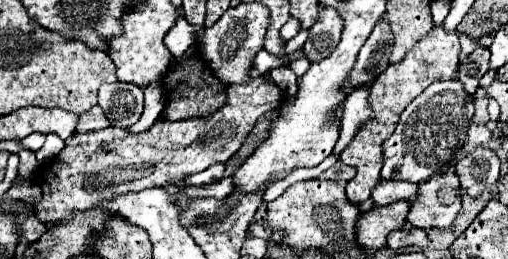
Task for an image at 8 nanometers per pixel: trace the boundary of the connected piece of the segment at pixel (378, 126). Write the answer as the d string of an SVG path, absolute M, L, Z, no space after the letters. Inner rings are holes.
M434 27L430 35L422 37L408 53L406 57L390 65L370 87L370 107L374 109L374 117L366 121L366 125L358 131L354 141L342 151L340 159L346 165L356 167L356 177L346 185L346 195L354 203L362 203L370 197L370 191L374 185L380 181L380 169L382 169L382 141L388 139L394 133L394 127L400 119L400 113L406 109L406 105L418 97L428 85L434 81L442 79L452 79L454 71L458 69L458 59L460 59L460 43L456 33L446 33L444 27Z

